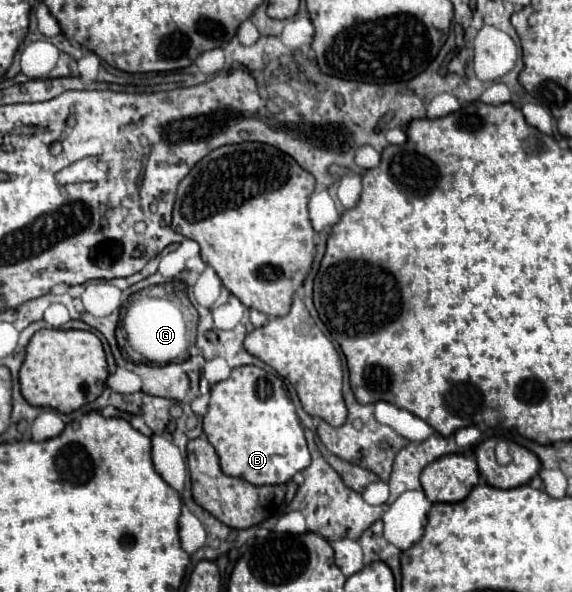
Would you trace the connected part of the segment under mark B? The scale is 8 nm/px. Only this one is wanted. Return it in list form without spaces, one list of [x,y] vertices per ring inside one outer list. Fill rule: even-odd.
[[[258,366],[234,368],[230,378],[218,382],[210,392],[210,406],[204,416],[204,434],[216,448],[220,456],[220,466],[224,474],[244,478],[254,486],[264,484],[286,484],[296,472],[304,470],[310,462],[310,452],[306,446],[302,424],[296,416],[296,408],[288,398],[284,380],[276,372],[266,372]]]

